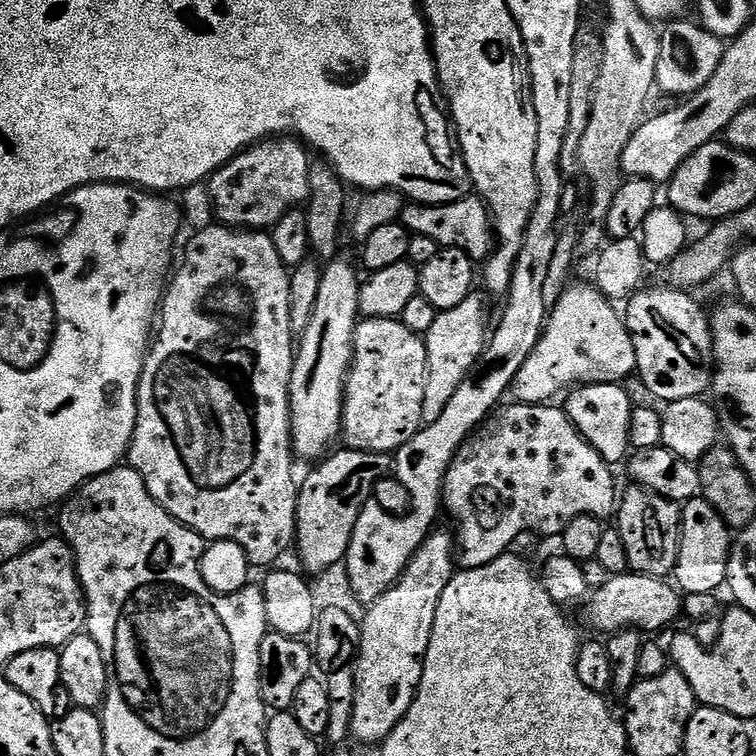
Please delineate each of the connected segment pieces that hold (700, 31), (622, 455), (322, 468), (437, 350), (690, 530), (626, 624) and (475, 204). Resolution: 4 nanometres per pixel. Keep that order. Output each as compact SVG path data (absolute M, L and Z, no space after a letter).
M677 18L663 25L659 33L658 70L656 71L656 88L668 96L687 98L693 96L710 78L724 57L725 41L713 32L707 32L699 23L691 24L688 18Z
M623 383L618 384L586 384L576 386L567 393L568 401L562 404L570 422L602 454L608 465L623 465L630 455L630 418L634 401L628 397Z
M333 451L327 458L321 459L313 467L317 468L305 480L302 480L298 488L296 497L296 539L294 544L297 549L300 547L298 560L302 568L304 564L305 570L303 569L303 571L305 573L324 573L347 557L350 538L354 534L354 526L358 522L364 503L372 496L373 490L376 489L376 483L389 475L394 463L391 455L382 452L343 451L336 453Z
M479 294L468 296L466 302L454 306L454 310L446 310L437 315L434 326L430 326L427 336L423 337L428 355L428 381L426 394L422 398L424 424L436 421L442 410L446 410L446 402L454 398L454 390L462 386L462 378L466 378L466 374L470 374L478 362L489 336L488 312L484 309L484 300Z
M697 498L687 501L680 514L680 553L674 573L679 591L684 594L719 593L719 588L725 587L728 578L728 555L732 552L733 543L733 533L708 500Z
M629 571L622 576L613 576L606 586L595 589L582 611L588 624L596 632L615 634L629 629L641 633L656 632L667 624L672 624L682 616L682 596L667 579L658 576L642 576L639 572Z
M475 194L463 196L458 202L449 204L422 205L409 203L400 214L399 223L403 224L413 236L434 238L441 248L462 250L474 262L483 262L492 254L494 229L492 218L488 215L488 205Z

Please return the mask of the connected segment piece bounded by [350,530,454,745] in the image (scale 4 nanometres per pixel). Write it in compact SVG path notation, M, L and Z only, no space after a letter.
M439 530L429 532L428 537L414 555L406 570L393 588L386 590L370 607L360 624L360 657L354 682L354 714L352 715L351 739L364 744L376 744L387 740L388 735L402 722L410 710L416 692L420 689L424 673L426 650L430 646L430 634L434 630L434 614L438 614L438 602L442 602L442 590L454 575L454 540Z

